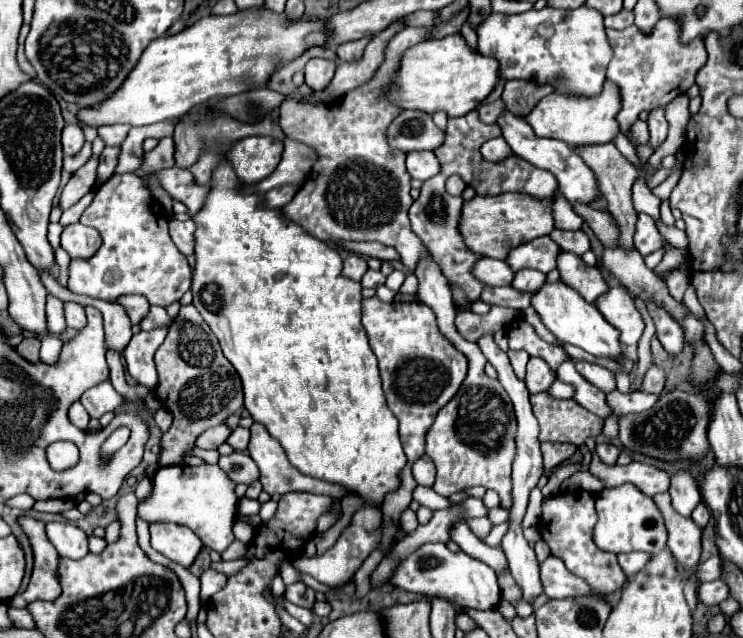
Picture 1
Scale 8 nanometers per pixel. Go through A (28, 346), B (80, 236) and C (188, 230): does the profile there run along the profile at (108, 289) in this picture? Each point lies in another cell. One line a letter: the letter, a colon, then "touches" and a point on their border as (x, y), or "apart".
A: apart
B: touches (99, 246)
C: touches (173, 241)

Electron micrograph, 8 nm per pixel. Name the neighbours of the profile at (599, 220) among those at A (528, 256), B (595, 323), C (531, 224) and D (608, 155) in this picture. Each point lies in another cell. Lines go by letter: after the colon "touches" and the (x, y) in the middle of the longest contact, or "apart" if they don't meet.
A: apart
B: apart
C: apart
D: touches (611, 215)

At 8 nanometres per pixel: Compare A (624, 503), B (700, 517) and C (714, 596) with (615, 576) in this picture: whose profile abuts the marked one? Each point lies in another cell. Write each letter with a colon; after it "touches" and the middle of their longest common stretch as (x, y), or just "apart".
A: touches (593, 530)
B: apart
C: apart

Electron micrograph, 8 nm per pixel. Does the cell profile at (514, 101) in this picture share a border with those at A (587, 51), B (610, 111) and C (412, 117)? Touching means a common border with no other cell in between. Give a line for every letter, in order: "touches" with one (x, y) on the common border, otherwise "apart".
A: touches (534, 83)
B: touches (537, 102)
C: apart

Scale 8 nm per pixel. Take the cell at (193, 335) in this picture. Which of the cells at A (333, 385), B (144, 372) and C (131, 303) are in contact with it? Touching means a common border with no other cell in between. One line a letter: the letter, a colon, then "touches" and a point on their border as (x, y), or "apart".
A: touches (222, 351)
B: touches (154, 361)
C: apart

